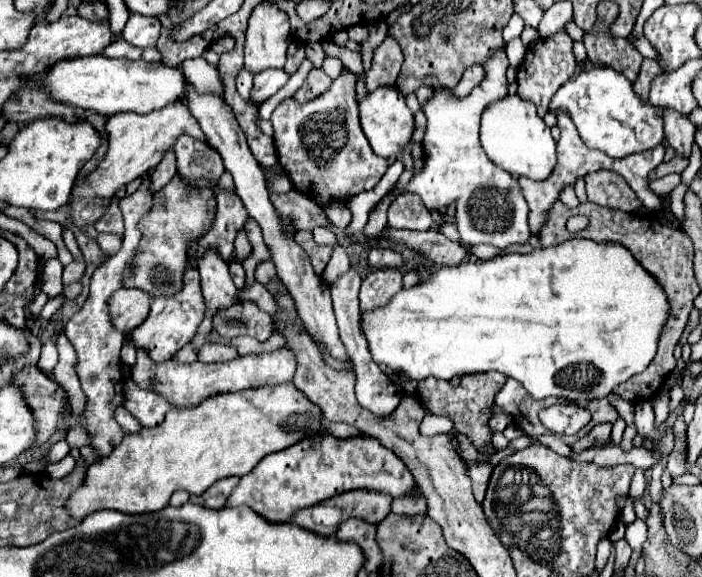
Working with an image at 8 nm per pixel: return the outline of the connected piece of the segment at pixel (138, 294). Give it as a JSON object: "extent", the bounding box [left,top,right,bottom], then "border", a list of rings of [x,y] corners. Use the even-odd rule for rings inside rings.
{"extent":[109,287,151,333],"border":[[[123,287],[111,297],[109,305],[111,305],[111,323],[115,323],[115,327],[125,333],[133,331],[135,327],[139,327],[139,323],[143,323],[143,319],[147,319],[151,295],[143,289]]]}

